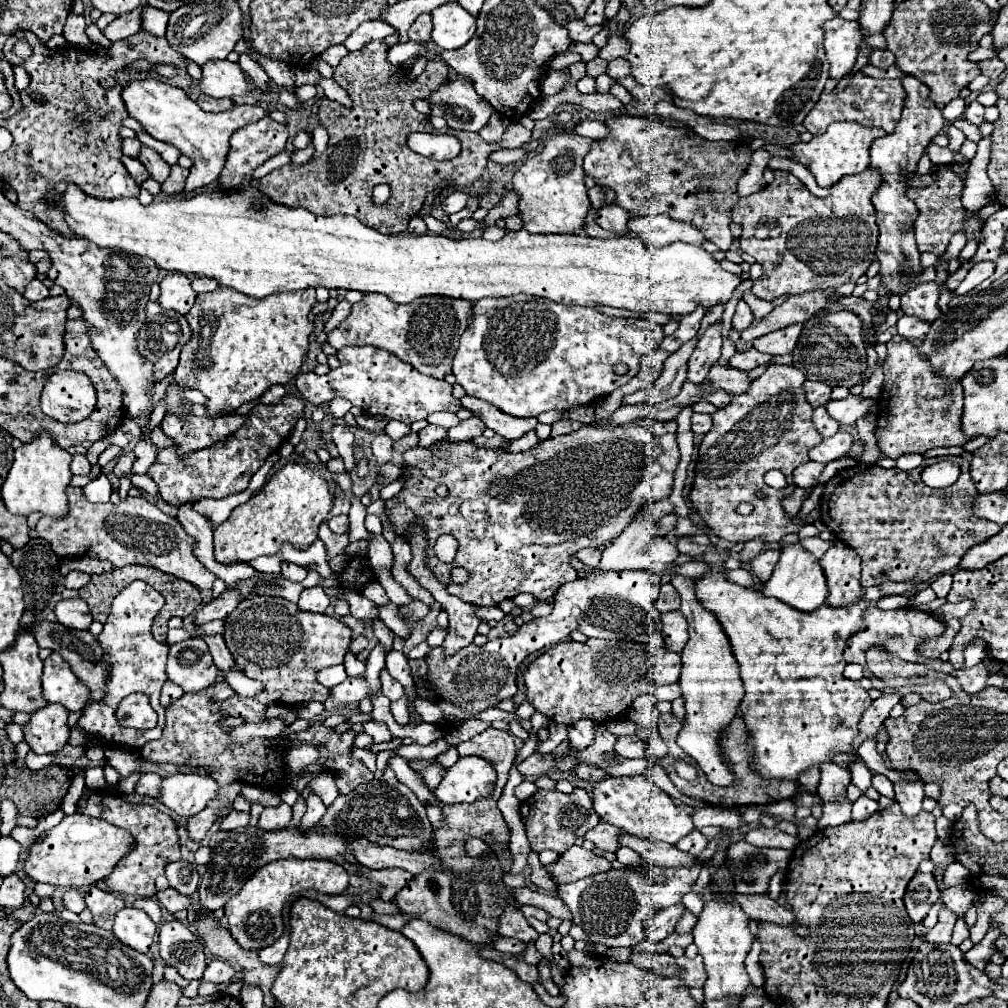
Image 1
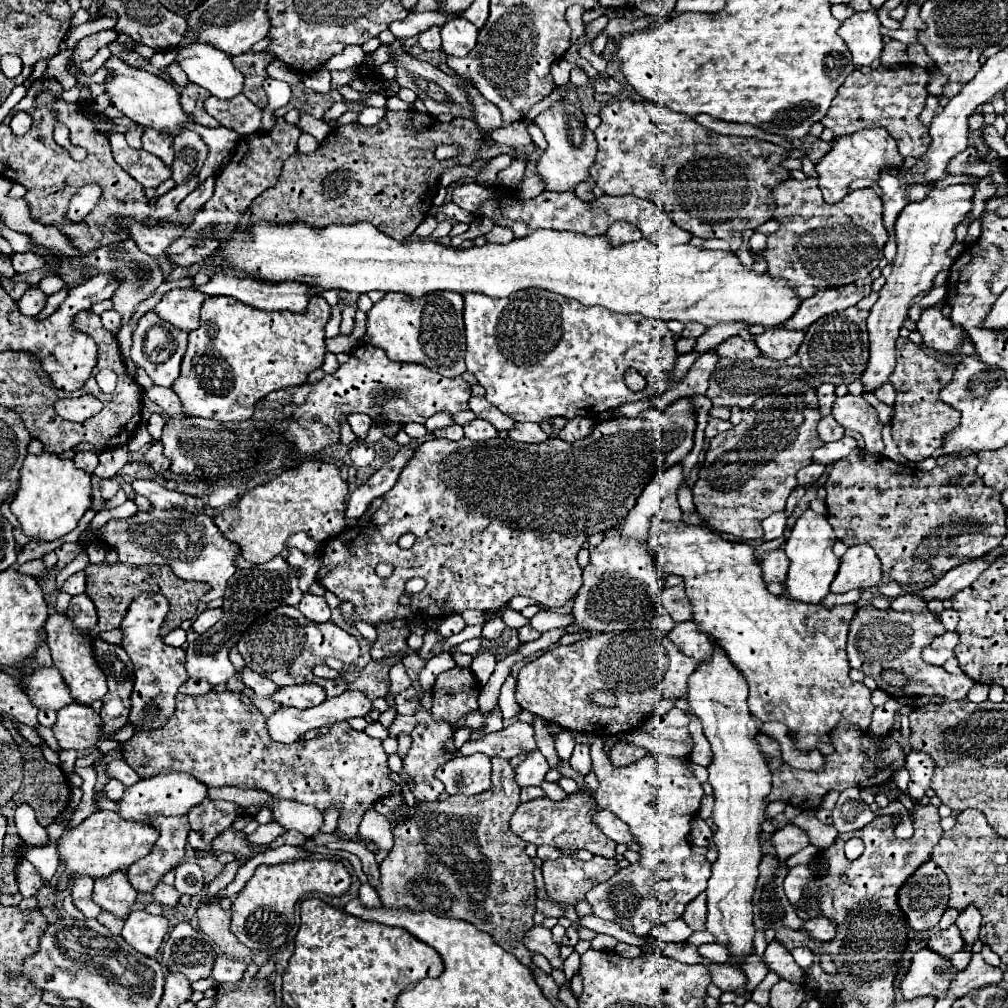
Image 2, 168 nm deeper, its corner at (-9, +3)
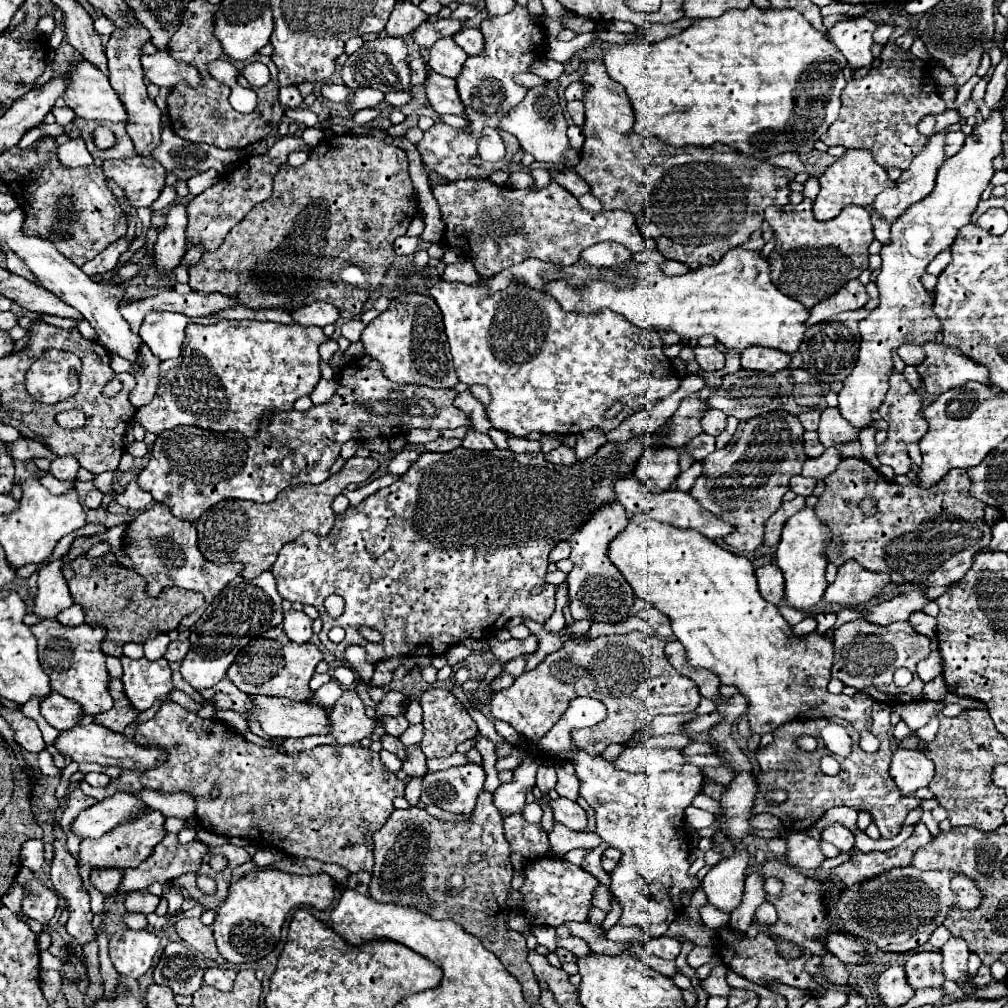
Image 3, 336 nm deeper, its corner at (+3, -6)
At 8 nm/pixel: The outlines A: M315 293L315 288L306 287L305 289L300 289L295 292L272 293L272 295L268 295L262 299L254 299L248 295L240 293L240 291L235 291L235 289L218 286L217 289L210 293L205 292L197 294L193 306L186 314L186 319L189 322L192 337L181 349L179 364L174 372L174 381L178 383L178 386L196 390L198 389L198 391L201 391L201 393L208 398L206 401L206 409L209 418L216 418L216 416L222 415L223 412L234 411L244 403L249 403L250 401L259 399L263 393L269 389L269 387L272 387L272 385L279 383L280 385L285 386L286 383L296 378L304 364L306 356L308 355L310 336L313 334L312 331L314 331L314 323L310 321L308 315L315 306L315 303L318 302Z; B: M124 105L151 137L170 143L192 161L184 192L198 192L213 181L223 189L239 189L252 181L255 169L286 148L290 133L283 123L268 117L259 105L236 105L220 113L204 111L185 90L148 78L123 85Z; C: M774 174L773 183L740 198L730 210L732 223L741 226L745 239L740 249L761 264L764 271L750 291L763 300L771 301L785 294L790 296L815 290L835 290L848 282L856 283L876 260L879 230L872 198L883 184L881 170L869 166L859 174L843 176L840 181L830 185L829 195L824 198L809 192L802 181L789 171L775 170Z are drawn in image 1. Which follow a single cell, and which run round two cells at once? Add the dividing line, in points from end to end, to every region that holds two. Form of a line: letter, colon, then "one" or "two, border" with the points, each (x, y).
A: one
B: two, border (267, 117), (263, 116), (254, 122), (244, 124), (229, 138), (229, 150), (217, 180)
C: one

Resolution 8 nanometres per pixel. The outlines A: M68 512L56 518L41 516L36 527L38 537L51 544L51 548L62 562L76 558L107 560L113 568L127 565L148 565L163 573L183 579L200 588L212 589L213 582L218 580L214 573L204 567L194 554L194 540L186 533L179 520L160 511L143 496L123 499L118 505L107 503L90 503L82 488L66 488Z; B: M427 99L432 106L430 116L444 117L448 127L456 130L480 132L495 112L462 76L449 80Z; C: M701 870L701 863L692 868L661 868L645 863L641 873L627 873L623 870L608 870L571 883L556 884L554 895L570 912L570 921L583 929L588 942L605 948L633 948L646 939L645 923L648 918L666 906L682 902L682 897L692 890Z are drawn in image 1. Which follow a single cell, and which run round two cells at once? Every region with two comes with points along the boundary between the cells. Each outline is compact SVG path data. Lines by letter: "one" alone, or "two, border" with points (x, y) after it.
A: one
B: one
C: one

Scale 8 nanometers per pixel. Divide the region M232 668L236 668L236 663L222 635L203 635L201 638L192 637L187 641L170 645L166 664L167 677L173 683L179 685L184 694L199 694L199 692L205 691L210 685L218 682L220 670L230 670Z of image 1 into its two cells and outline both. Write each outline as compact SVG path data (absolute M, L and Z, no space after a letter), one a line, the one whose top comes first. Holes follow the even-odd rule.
M203 635L201 640L205 641L205 644L208 645L209 652L212 655L212 661L215 662L215 665L220 670L236 668L236 663L234 662L222 635Z
M195 637L170 645L166 672L184 694L199 694L218 682L220 677L220 669L212 661L208 645Z

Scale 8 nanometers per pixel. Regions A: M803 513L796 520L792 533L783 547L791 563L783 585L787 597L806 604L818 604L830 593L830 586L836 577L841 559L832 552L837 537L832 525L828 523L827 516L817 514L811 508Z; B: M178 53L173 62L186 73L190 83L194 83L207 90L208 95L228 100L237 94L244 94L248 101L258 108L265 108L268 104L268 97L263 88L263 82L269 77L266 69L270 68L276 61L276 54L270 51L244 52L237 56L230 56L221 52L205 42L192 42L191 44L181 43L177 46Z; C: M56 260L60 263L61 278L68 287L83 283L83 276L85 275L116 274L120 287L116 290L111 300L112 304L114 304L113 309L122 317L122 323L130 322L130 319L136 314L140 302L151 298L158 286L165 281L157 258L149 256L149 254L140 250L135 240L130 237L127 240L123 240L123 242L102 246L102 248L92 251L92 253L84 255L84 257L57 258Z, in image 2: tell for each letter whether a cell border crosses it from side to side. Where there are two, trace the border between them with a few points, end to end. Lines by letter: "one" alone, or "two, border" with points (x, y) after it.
A: one
B: two, border (230, 56), (231, 63), (242, 74), (243, 84), (241, 93)
C: one

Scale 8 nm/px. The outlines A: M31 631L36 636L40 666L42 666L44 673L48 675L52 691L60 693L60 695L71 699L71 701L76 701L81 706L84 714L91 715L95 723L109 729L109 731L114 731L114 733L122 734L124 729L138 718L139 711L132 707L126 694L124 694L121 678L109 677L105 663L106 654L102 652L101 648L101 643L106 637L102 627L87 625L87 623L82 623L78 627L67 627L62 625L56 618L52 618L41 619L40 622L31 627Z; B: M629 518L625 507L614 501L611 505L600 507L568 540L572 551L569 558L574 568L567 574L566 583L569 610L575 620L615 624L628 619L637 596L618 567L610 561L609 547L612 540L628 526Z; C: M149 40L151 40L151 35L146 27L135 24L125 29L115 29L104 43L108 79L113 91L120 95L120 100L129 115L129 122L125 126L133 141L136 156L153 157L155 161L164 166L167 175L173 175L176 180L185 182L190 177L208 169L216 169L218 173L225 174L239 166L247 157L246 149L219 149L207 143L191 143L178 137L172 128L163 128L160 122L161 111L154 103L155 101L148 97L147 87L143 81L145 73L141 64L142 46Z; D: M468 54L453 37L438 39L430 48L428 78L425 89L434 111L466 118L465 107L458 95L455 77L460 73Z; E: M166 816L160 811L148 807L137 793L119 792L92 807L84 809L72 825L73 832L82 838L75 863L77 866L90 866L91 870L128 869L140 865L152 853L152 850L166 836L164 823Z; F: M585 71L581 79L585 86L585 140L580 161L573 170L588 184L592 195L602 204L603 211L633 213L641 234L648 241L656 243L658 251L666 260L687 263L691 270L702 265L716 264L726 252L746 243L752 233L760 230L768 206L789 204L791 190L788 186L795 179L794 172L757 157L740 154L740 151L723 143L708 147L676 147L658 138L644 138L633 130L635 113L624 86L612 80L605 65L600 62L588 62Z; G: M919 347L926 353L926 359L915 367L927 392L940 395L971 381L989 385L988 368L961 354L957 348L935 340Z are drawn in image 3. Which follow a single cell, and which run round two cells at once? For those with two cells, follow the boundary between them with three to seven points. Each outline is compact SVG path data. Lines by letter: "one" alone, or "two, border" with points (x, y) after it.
A: two, border (109, 677), (107, 691), (113, 705), (92, 716)
B: one
C: two, border (163, 128), (160, 132), (159, 144), (151, 152), (152, 156)
D: two, border (428, 69), (441, 74), (454, 79)
E: two, border (148, 807), (142, 816), (122, 822), (97, 838), (86, 837), (82, 839)
F: one
G: one

